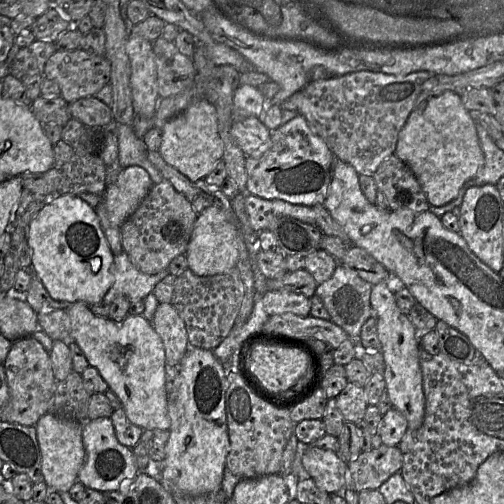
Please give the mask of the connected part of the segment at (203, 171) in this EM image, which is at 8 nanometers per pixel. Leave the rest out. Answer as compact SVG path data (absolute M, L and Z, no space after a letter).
M207 100L193 102L161 128L158 150L163 160L192 182L203 180L223 159L224 143L218 132L217 113Z

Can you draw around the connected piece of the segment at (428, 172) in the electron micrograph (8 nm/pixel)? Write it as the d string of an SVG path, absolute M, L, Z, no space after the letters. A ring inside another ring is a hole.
M452 91L426 99L411 112L399 132L394 155L408 165L430 205L436 207L452 202L485 162L476 124L460 94Z

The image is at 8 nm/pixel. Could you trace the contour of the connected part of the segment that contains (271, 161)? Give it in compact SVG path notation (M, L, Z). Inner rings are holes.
M298 114L271 132L271 146L259 158L246 158L246 193L264 199L280 199L305 206L323 205L335 156L323 139Z

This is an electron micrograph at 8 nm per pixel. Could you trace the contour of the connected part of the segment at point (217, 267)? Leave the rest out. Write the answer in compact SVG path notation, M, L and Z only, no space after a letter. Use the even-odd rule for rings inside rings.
M211 206L201 211L184 254L188 269L198 276L223 274L236 267L239 256L239 228L221 209Z

